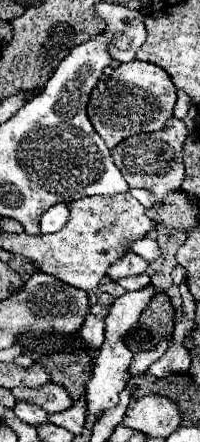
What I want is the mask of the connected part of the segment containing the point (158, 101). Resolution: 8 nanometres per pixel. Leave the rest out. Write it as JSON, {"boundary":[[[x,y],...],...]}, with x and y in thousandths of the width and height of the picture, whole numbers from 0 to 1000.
{"boundary":[[[660,136],[570,154],[550,181],[510,181],[480,190],[440,231],[440,267],[470,294],[520,312],[530,330],[570,335],[600,317],[640,308],[800,294],[820,276],[860,262],[870,235],[880,195],[840,163],[750,140]]]}

